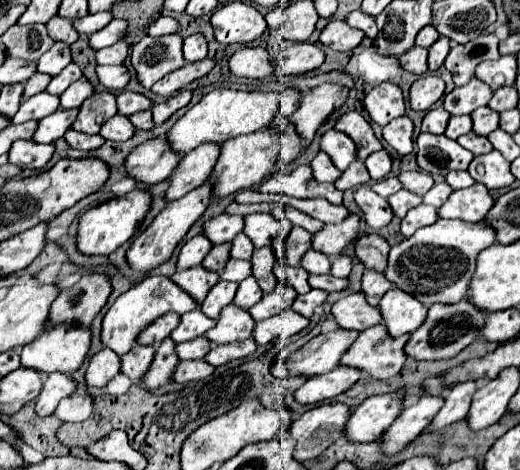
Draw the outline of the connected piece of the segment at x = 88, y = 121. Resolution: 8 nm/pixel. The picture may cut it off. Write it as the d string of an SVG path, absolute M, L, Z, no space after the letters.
M109 91L95 93L87 101L83 101L83 105L79 107L79 115L77 115L75 123L71 125L71 129L89 133L89 135L99 133L103 121L111 119L115 113L117 113L115 95Z

